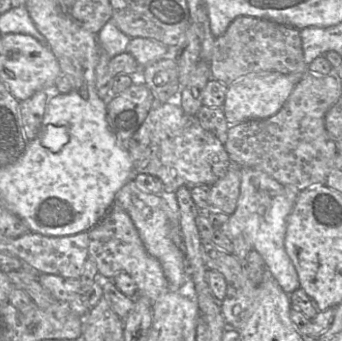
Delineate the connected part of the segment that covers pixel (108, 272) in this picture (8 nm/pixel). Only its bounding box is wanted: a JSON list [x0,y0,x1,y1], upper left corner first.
[87,201,169,302]

